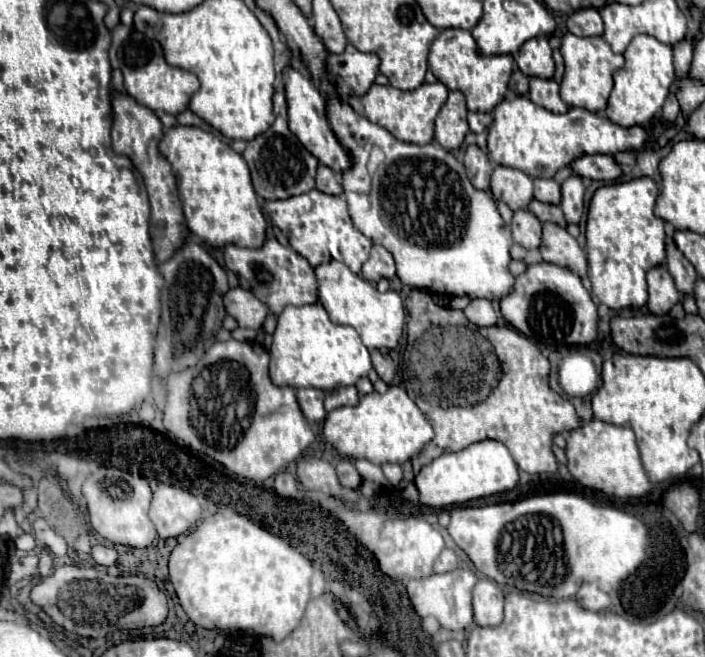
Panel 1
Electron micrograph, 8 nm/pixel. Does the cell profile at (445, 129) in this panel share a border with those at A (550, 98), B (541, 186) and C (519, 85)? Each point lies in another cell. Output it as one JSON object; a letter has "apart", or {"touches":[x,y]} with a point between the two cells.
{"A":"apart","B":"apart","C":"apart"}

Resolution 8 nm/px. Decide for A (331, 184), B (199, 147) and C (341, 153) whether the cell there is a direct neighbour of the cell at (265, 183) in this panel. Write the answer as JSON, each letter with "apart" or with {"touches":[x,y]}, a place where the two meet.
{"A":{"touches":[315,175]},"B":{"touches":[250,175]},"C":{"touches":[294,133]}}

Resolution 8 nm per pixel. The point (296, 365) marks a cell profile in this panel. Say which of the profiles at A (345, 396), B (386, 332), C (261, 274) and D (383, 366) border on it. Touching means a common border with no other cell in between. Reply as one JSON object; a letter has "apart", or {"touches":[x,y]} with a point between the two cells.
{"A":{"touches":[340,386]},"B":{"touches":[345,325]},"C":{"touches":[297,306]},"D":{"touches":[371,360]}}

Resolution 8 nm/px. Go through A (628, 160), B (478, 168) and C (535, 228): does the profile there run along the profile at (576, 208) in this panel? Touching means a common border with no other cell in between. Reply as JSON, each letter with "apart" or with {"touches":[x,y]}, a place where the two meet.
{"A":"apart","B":"apart","C":"apart"}

